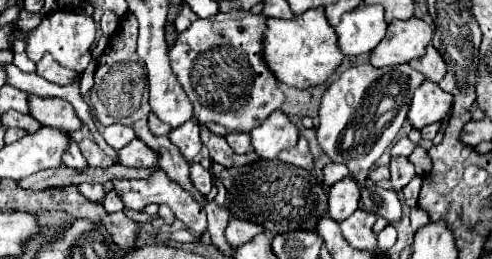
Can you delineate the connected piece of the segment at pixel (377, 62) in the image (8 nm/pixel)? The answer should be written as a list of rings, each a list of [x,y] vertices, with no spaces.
[[[411,17],[407,21],[393,21],[387,27],[385,39],[371,51],[369,63],[373,67],[393,67],[401,63],[409,63],[415,57],[425,55],[425,49],[433,37],[433,29]]]

